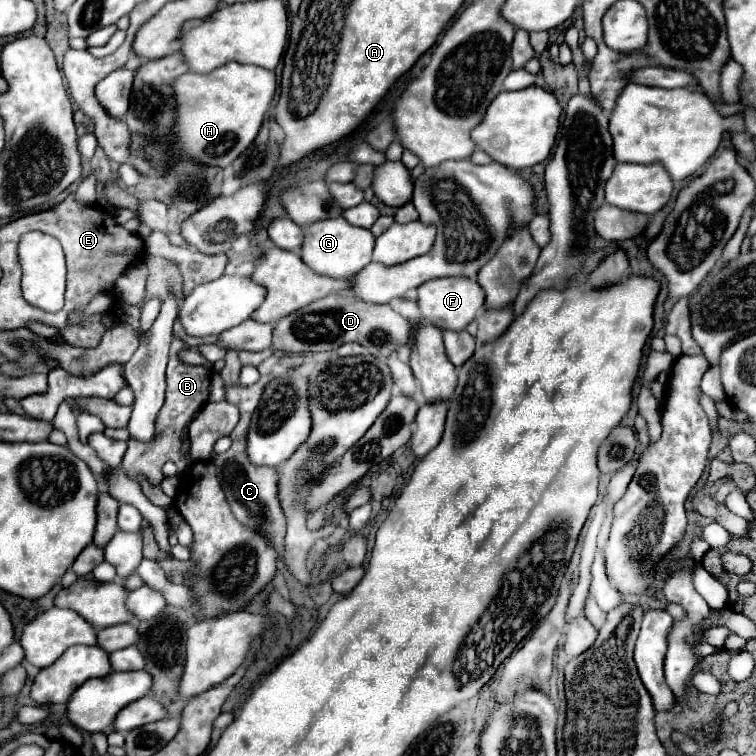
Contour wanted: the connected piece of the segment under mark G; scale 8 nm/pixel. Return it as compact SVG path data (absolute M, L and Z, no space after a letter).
M341 216L339 218L327 218L327 220L317 220L315 224L303 226L303 246L299 248L301 260L313 270L319 272L321 276L331 276L331 278L351 278L357 274L361 268L365 268L371 262L371 232L365 228L357 228L347 224Z

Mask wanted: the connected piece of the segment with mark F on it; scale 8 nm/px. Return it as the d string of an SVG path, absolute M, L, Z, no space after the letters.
M453 276L453 278L429 280L427 284L423 284L423 288L419 288L417 292L417 302L425 322L441 330L465 330L465 326L473 322L477 312L485 306L485 296L477 280L467 280L465 276Z

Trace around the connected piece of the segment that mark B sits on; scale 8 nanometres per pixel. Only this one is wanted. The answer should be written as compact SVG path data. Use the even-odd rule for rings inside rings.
M173 338L171 342L171 356L169 356L169 366L167 366L167 394L165 394L165 404L159 410L159 416L155 420L155 438L149 442L141 442L141 440L129 440L129 448L123 456L121 462L121 470L135 478L135 476L147 476L147 480L151 480L151 484L159 484L163 480L161 474L161 466L167 460L179 460L181 464L181 474L187 472L187 468L191 468L191 460L181 452L183 446L183 436L185 436L185 428L189 426L189 422L193 420L193 416L203 408L203 404L209 398L209 386L211 386L211 372L205 366L189 366L185 362L181 362L177 358L177 352L187 348L179 338Z

